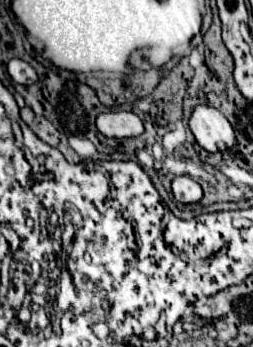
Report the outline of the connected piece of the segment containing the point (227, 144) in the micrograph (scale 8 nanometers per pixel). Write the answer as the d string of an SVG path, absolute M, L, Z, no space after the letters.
M196 106L190 118L196 142L208 152L224 152L236 144L236 134L228 118L212 106Z

